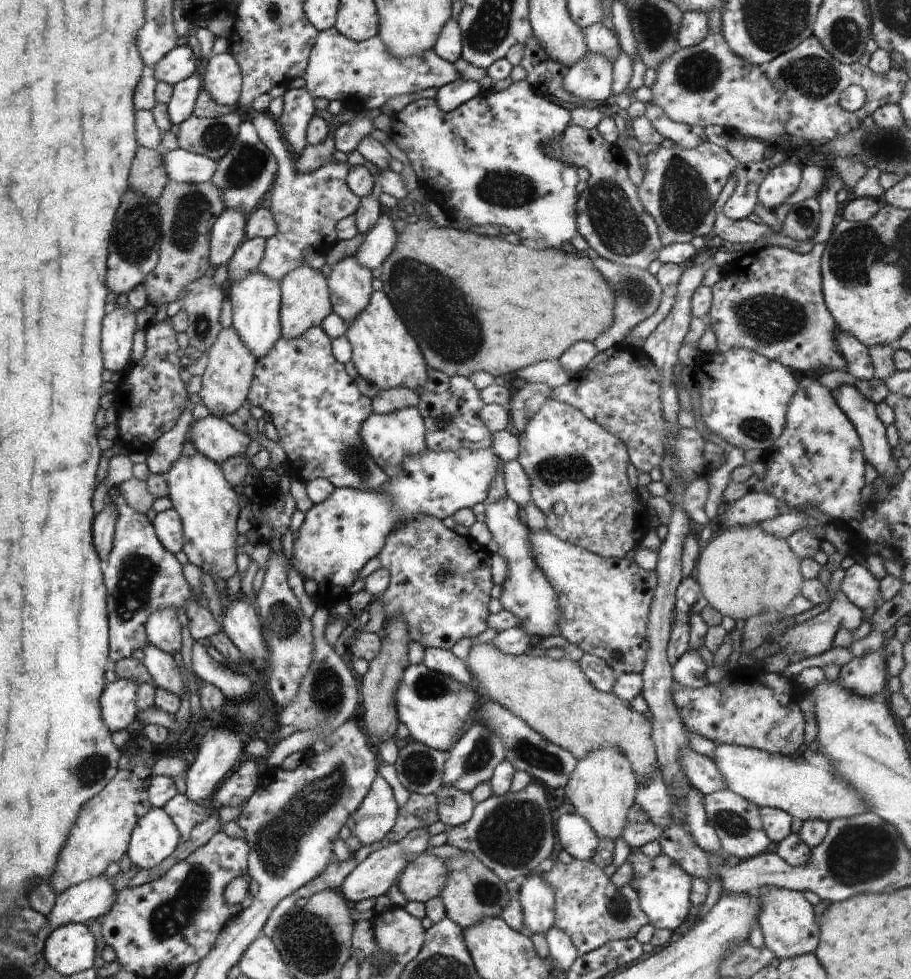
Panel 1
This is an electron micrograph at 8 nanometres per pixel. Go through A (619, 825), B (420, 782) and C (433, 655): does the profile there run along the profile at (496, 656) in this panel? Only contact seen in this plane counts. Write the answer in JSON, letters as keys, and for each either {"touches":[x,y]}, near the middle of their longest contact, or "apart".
{"A":{"touches":[618,750]},"B":"apart","C":{"touches":[469,669]}}

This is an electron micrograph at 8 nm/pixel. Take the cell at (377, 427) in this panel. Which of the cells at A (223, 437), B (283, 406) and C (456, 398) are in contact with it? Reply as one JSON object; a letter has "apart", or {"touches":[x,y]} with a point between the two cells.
{"A":"apart","B":{"touches":[369,452]},"C":{"touches":[424,427]}}

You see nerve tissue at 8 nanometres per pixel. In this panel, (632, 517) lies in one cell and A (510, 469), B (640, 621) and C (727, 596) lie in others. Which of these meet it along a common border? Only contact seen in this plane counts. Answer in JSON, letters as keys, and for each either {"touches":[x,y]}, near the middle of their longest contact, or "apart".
{"A":{"touches":[527,477]},"B":{"touches":[582,547]},"C":"apart"}

